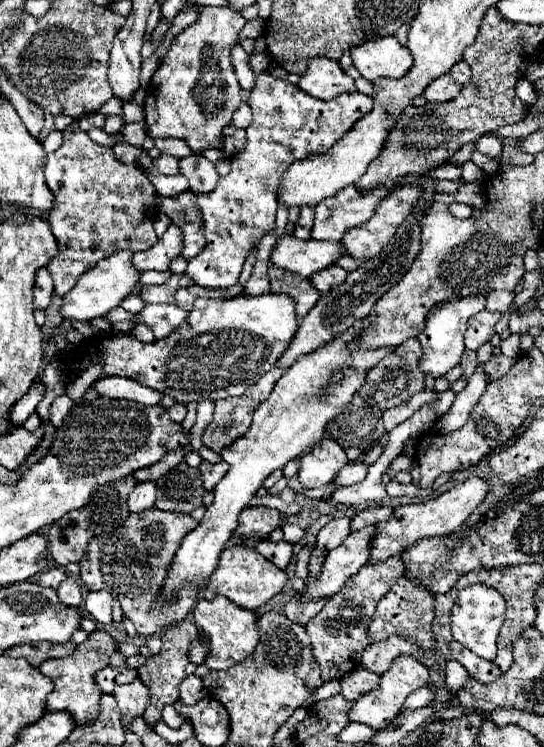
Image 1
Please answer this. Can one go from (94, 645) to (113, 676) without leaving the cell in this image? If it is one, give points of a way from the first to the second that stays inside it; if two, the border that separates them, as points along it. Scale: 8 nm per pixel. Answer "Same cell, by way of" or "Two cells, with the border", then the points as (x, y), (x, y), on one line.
Two cells, with the border (103, 694), (101, 687), (96, 683), (95, 676), (102, 669), (105, 669), (109, 665)

